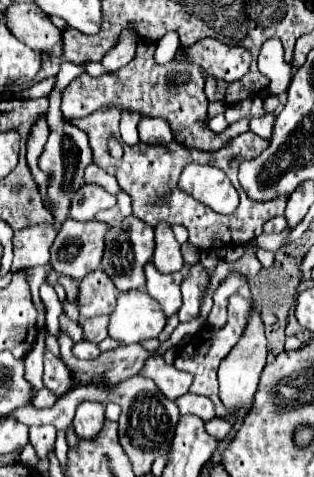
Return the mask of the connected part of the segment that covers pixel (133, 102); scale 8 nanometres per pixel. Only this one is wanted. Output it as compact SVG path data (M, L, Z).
M141 38L137 44L137 54L135 58L119 68L117 72L103 74L99 78L93 78L89 74L77 76L65 90L63 90L63 116L65 118L83 118L91 114L93 110L99 110L101 106L117 106L119 110L129 108L137 110L147 116L161 116L167 118L169 124L173 126L173 136L177 142L185 142L189 148L197 150L207 150L207 152L217 152L223 146L229 144L233 136L239 136L249 130L249 120L239 120L237 124L229 125L229 128L221 134L211 132L201 120L205 118L207 110L207 98L203 92L205 86L205 74L199 64L199 60L221 60L221 76L233 76L233 78L243 78L249 72L249 62L251 54L243 46L225 46L213 38L203 38L201 42L195 42L187 50L183 50L187 62L177 62L171 60L167 64L155 64L155 40L151 38Z

